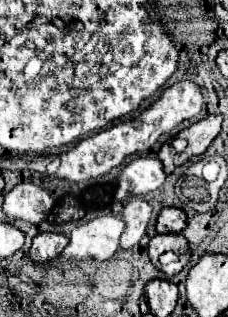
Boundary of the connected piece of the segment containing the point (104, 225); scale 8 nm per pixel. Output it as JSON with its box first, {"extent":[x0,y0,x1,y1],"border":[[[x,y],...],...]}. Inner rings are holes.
{"extent":[66,216,124,262],"border":[[[100,216],[92,222],[76,226],[66,256],[76,260],[94,258],[98,262],[112,258],[120,248],[120,236],[124,232],[124,220],[120,216]]]}

